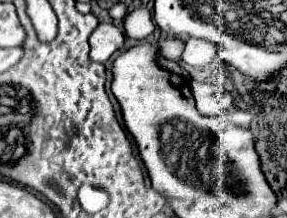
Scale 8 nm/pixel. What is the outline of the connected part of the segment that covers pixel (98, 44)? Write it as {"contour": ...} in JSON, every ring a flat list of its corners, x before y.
{"contour":[[99,23,97,29,89,37,91,59,105,63,115,51,119,51,125,43,125,35,113,23]]}

